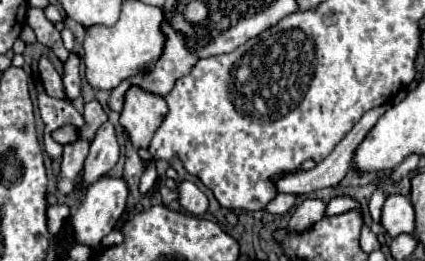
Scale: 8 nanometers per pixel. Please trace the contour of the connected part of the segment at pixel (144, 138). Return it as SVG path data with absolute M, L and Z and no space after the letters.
M131 85L125 95L125 105L119 123L129 131L135 149L137 147L147 149L165 115L167 103L163 97Z

